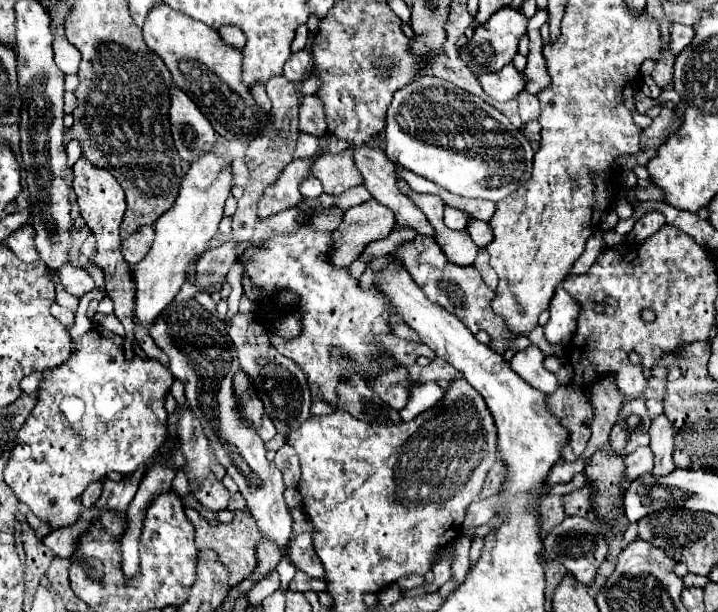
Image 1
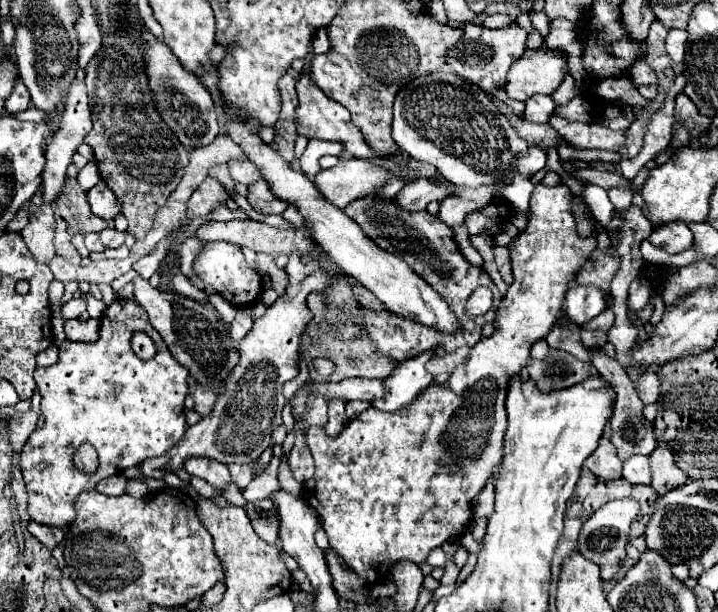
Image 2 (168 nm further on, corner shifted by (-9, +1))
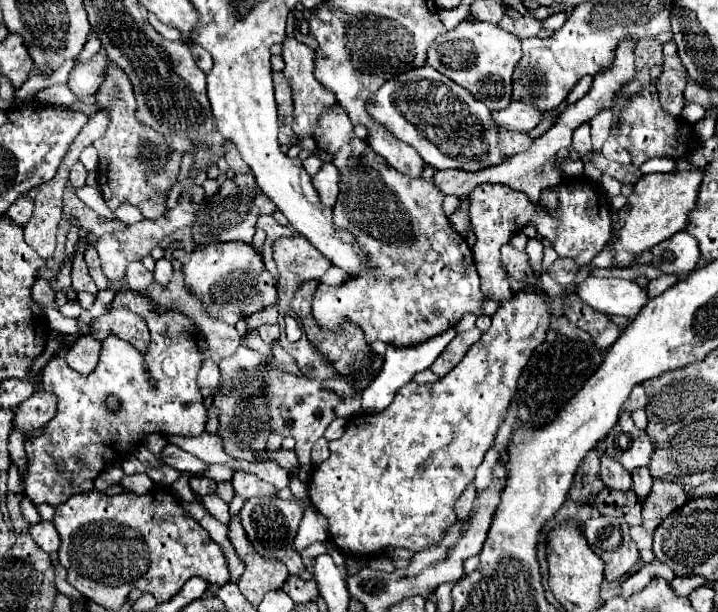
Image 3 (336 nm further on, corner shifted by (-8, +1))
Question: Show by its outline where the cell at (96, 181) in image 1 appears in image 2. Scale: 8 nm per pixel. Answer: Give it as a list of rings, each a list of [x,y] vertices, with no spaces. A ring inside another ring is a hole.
[[[99,182],[97,186],[93,186],[89,192],[89,204],[91,204],[91,212],[105,218],[105,220],[113,220],[119,212],[121,212],[121,204],[115,198],[115,194],[103,184]]]

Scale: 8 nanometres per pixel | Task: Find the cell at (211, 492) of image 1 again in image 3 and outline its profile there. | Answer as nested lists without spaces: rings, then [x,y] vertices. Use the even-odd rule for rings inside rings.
[[[168,444],[162,454],[164,454],[162,462],[172,466],[172,468],[176,468],[176,470],[180,470],[180,472],[190,472],[190,474],[196,476],[196,474],[202,474],[208,468],[208,464],[204,460],[184,452],[182,448],[178,448],[174,444]]]

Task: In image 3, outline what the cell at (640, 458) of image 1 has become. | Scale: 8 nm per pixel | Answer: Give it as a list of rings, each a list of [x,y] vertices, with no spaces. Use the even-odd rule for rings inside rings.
[[[646,466],[642,468],[636,468],[632,470],[632,482],[634,482],[634,492],[640,496],[640,498],[646,498],[648,490],[652,488],[652,476],[650,476],[650,470]]]

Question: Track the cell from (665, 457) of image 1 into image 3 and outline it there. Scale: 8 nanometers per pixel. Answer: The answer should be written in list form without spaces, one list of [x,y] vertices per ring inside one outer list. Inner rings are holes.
[[[654,478],[652,490],[644,500],[644,510],[642,510],[642,518],[644,518],[644,528],[654,534],[656,526],[668,516],[672,514],[672,510],[680,508],[686,500],[688,500],[688,492],[672,482],[672,480],[660,480]]]

